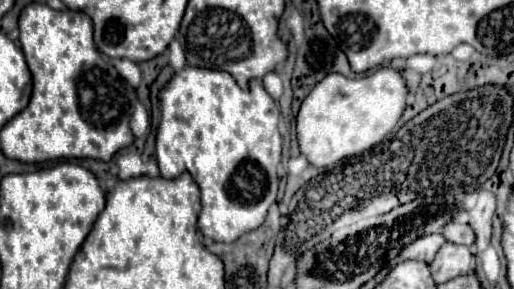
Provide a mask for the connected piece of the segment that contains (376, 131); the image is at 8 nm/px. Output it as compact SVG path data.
M390 67L358 79L330 73L330 77L324 77L310 91L298 111L296 131L302 155L310 161L310 165L328 170L350 157L360 157L394 129L406 109L406 97L406 81Z

